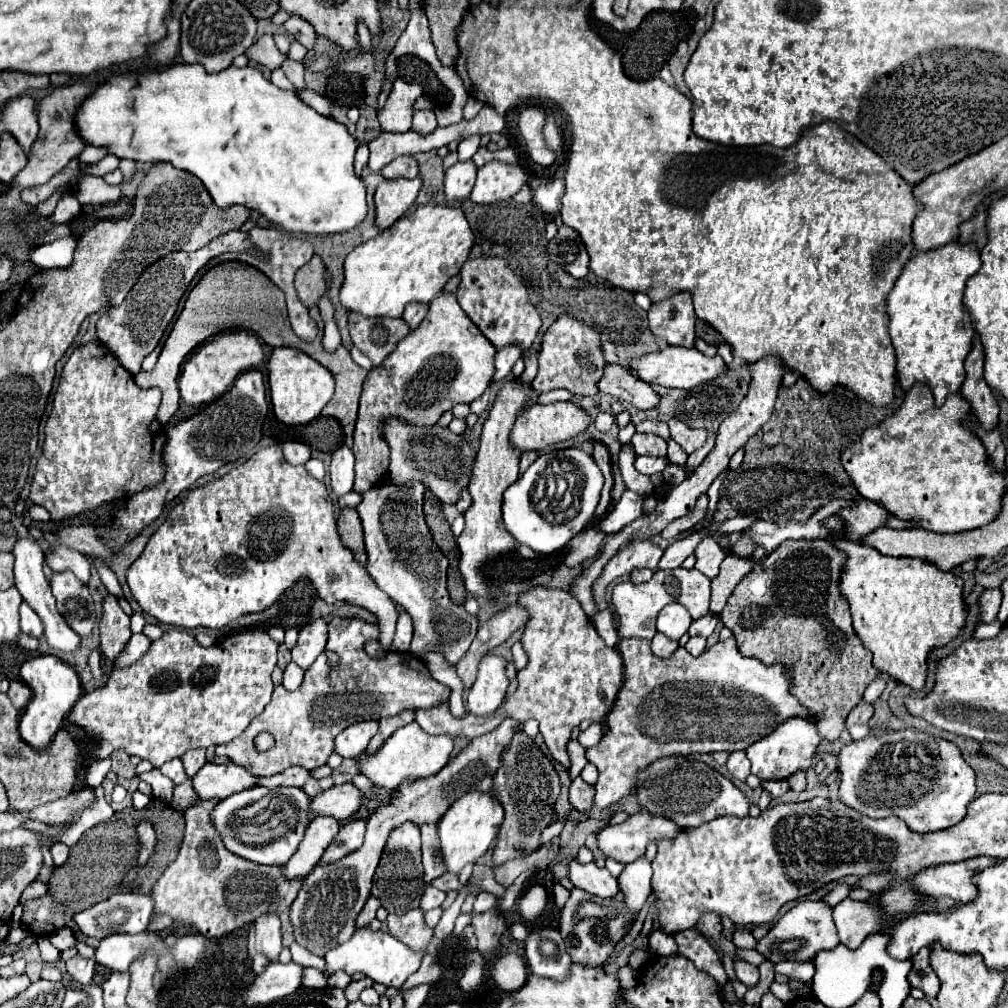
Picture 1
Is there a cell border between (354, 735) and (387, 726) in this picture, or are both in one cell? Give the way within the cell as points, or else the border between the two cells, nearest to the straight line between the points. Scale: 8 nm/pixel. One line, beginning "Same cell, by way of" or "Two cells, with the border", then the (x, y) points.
Two cells, with the border (364, 753), (364, 751), (367, 749), (367, 746), (369, 745), (369, 742), (375, 737), (375, 734), (377, 734), (378, 732), (379, 721)

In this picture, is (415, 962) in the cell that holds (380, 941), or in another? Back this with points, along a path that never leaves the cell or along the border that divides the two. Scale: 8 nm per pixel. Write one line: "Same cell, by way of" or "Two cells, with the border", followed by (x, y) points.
Same cell, by way of (393, 957)

